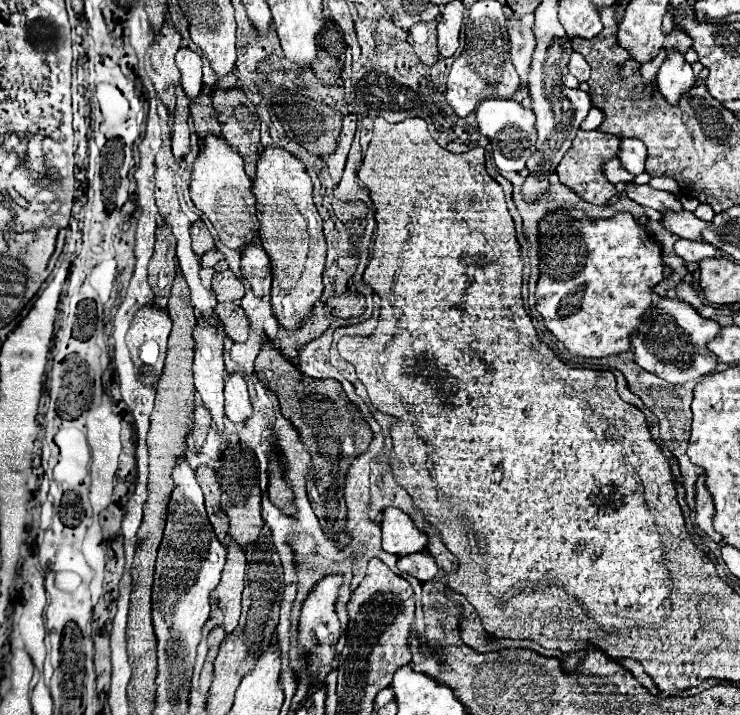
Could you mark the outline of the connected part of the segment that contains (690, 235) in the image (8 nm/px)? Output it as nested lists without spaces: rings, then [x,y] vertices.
[[[666,209],[662,211],[660,223],[664,225],[666,231],[676,233],[682,239],[690,239],[690,241],[700,241],[700,233],[706,229],[706,221],[700,221],[694,213],[690,211],[672,211]]]

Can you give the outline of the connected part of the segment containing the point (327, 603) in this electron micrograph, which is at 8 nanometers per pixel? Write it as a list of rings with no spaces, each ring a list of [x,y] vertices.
[[[330,575],[330,577],[324,577],[316,587],[314,591],[308,595],[308,599],[304,601],[304,607],[302,607],[302,615],[300,615],[300,645],[304,647],[306,651],[306,663],[308,663],[308,669],[310,673],[318,679],[314,681],[314,687],[322,687],[324,683],[324,677],[330,673],[330,663],[334,659],[334,651],[336,651],[336,643],[340,639],[340,621],[334,613],[334,601],[338,597],[338,589],[340,589],[340,583],[342,583],[342,575]]]

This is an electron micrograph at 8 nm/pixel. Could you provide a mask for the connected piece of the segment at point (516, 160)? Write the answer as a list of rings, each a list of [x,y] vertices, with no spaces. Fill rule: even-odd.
[[[484,99],[476,107],[478,131],[492,145],[492,159],[500,171],[522,171],[528,157],[536,151],[536,115],[514,99]]]

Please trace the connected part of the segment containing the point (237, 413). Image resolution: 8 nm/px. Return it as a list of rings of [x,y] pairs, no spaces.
[[[228,373],[224,379],[226,397],[226,417],[234,423],[242,423],[252,415],[252,405],[248,399],[248,387],[242,373]]]

